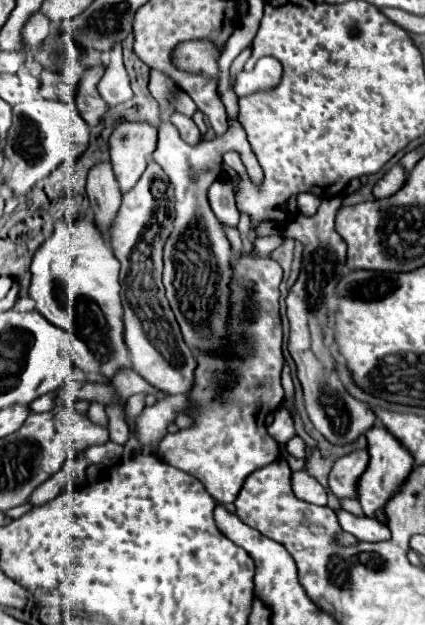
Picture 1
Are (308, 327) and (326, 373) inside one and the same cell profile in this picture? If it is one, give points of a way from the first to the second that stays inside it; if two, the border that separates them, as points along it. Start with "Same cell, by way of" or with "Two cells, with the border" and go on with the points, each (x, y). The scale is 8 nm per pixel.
Same cell, by way of (316, 348)

